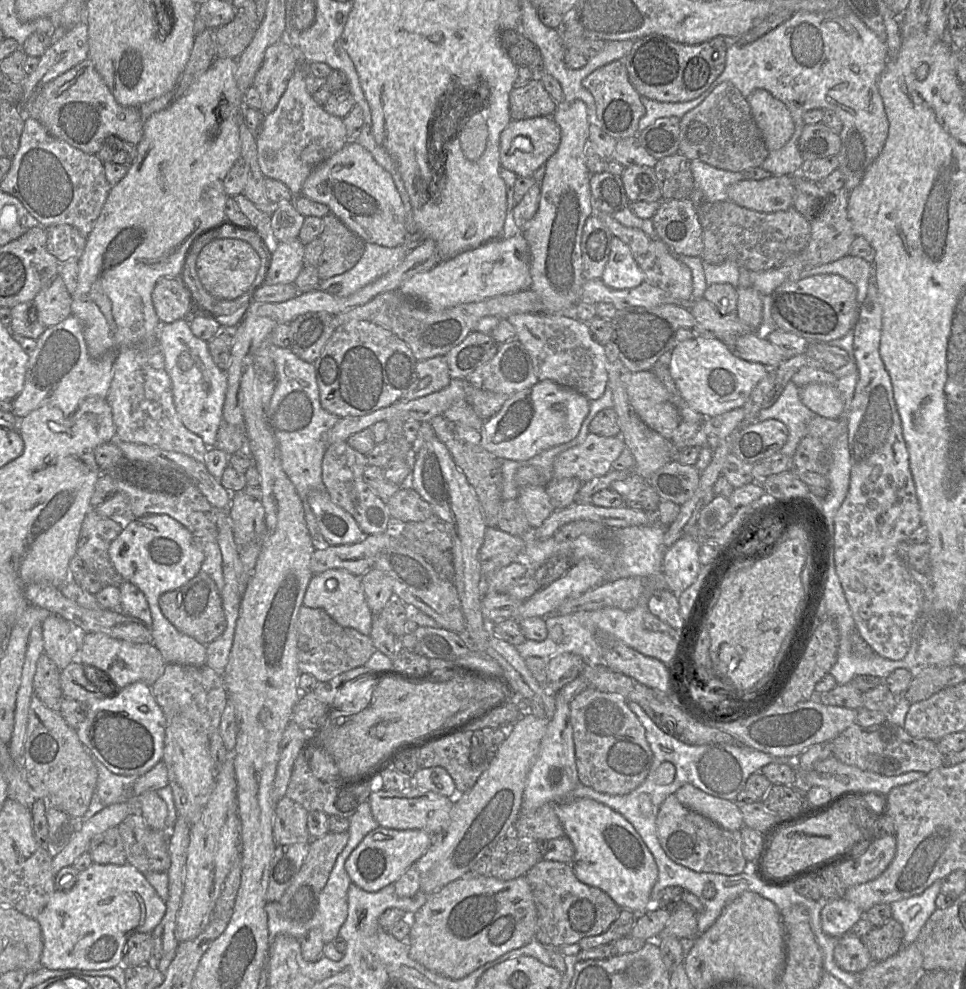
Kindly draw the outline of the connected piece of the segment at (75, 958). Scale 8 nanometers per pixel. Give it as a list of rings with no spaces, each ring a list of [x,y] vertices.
[[[92,863],[79,872],[70,890],[56,890],[36,919],[43,939],[41,966],[102,970],[120,965],[128,938],[137,932],[152,933],[165,911],[166,901],[134,866]]]

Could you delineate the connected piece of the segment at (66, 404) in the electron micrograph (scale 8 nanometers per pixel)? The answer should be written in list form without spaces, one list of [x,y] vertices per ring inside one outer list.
[[[74,315],[55,326],[47,327],[36,340],[37,346],[26,365],[23,390],[13,400],[13,413],[18,419],[44,405],[56,406],[65,415],[71,415],[89,397],[106,399],[117,350],[110,350],[99,359],[92,358],[87,349],[82,323]]]

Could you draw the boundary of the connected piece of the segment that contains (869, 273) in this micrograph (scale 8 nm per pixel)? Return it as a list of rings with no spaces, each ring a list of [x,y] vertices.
[[[846,255],[836,261],[816,267],[804,267],[798,274],[798,280],[817,274],[838,274],[857,288],[857,302],[861,305],[868,293],[873,277],[873,265],[861,257]]]

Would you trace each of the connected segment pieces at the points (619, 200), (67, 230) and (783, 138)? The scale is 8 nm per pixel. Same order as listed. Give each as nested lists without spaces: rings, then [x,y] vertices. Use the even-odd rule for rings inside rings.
[[[608,171],[592,173],[589,179],[595,212],[613,214],[631,203],[624,189],[621,176]]]
[[[60,224],[46,228],[48,252],[62,264],[70,259],[79,259],[86,247],[87,237],[75,227]]]
[[[755,89],[748,102],[767,149],[782,148],[794,132],[794,122],[787,106],[764,89]]]

